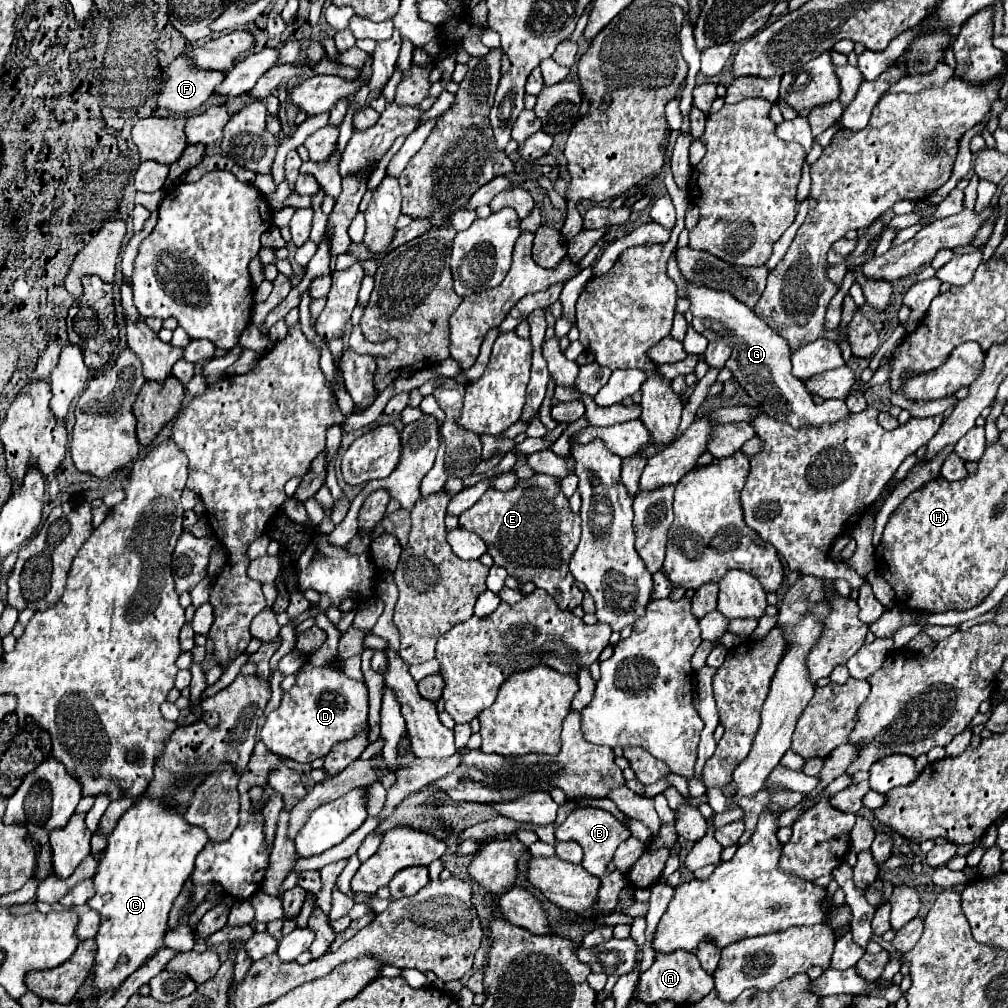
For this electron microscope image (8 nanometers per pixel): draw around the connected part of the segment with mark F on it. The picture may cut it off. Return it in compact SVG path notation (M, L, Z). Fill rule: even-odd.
M178 56L168 66L168 78L160 90L158 106L176 114L194 112L214 94L220 80L224 80L224 72L192 68L188 56Z

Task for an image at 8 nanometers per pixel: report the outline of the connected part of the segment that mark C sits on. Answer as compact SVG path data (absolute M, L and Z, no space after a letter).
M142 796L120 816L116 828L108 834L108 846L92 878L96 894L88 900L88 906L100 914L100 930L96 934L98 954L94 962L94 982L100 994L118 988L124 978L150 960L162 946L168 912L206 842L204 828L188 824L182 812L168 806L162 796Z

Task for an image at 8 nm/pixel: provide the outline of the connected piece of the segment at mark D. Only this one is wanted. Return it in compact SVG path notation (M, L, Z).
M306 662L302 666L300 676L298 676L296 684L292 686L290 694L286 692L286 696L282 696L280 708L266 718L266 724L260 730L260 740L274 754L280 754L284 758L292 758L298 762L312 762L320 756L326 756L336 742L356 736L366 724L368 724L368 690L366 690L366 684L348 678L344 672L338 670L336 664L318 668L318 666L312 666L310 662Z

